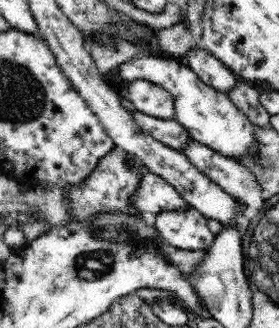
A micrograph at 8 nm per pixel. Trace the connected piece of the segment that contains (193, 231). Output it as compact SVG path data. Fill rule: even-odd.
M190 205L185 210L164 210L156 216L156 230L164 244L176 249L206 250L214 240L208 219Z

